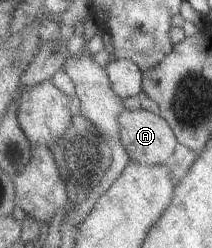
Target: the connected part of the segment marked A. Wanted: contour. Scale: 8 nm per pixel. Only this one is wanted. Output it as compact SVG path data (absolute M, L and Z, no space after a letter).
M125 110L118 120L120 136L132 162L148 166L167 164L181 145L169 122L151 111Z

